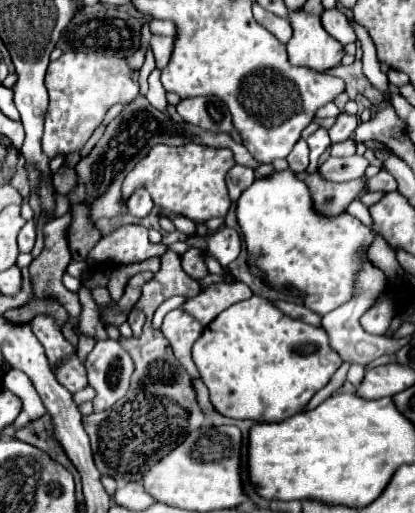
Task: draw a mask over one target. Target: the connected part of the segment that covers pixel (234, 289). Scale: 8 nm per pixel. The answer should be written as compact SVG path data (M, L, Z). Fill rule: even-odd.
M220 281L220 283L212 283L210 287L206 287L204 291L200 291L196 297L188 299L182 309L192 315L198 323L202 323L204 327L208 323L212 323L224 309L228 309L230 305L250 299L252 291L246 283L240 281Z

